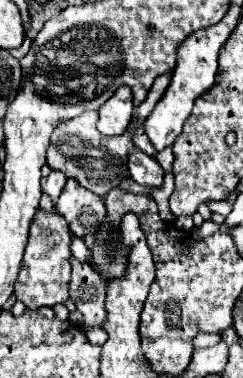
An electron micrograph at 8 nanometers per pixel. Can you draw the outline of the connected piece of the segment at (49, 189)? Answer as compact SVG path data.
M52 169L50 175L42 179L42 191L48 193L52 197L52 201L56 203L60 193L62 193L62 189L64 189L64 185L66 185L66 181L68 179L64 177L64 173L56 173L56 169Z

